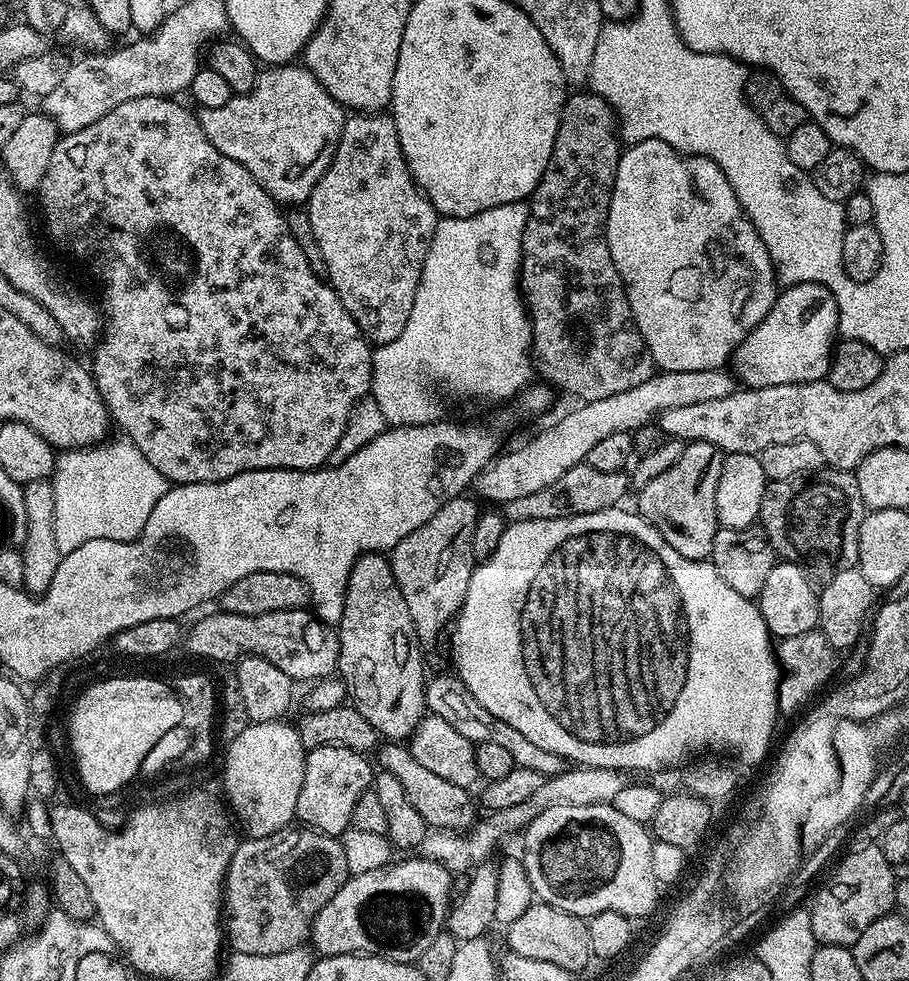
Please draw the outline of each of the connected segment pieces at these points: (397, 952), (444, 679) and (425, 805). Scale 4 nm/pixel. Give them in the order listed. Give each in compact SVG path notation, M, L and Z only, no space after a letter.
M419 854L413 856L413 860L397 859L387 868L366 870L366 874L357 876L349 875L342 890L338 890L338 894L334 894L334 898L330 898L330 902L326 902L322 910L318 910L310 933L311 947L320 956L363 954L384 956L388 960L403 964L416 964L422 950L427 950L430 942L434 942L434 938L438 938L438 934L445 931L454 876L436 860L425 860Z
M449 676L432 677L425 683L424 703L427 711L434 716L442 718L444 722L454 727L454 730L461 734L473 744L485 744L486 742L497 743L509 751L512 763L515 767L537 771L545 778L557 776L565 772L568 762L563 756L552 754L548 750L542 750L534 742L527 740L514 726L507 725L500 718L495 718L469 691L464 689L464 683L459 677Z
M388 742L385 745L385 748L383 745L378 752L379 767L385 772L394 774L394 778L398 778L402 790L406 790L406 798L410 798L414 810L422 814L429 829L444 828L447 832L464 832L477 823L478 804L474 796L471 796L473 793L469 789L454 786L454 782L446 782L446 778L433 774L426 766L421 766L418 758L414 758L411 747L400 742Z

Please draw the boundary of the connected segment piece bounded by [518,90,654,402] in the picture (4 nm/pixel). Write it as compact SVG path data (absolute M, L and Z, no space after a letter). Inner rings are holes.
M591 90L573 92L576 93L573 96L571 93L564 102L558 138L554 142L550 162L546 162L546 170L530 197L528 221L522 234L523 258L520 260L518 283L525 309L532 322L533 371L549 387L560 388L574 394L578 400L590 402L634 389L654 375L654 365L646 342L636 329L625 286L614 266L604 229L622 151L616 112ZM574 313L589 316L593 320L592 345L584 356L565 340L564 326Z

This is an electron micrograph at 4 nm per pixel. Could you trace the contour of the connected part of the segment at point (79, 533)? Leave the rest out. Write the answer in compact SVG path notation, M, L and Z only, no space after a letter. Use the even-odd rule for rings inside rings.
M109 439L91 448L70 448L57 455L50 481L54 494L54 535L61 553L74 550L82 546L82 542L94 538L137 540L146 526L146 518L150 518L150 510L154 510L158 498L168 492L170 482L154 470L154 465L142 455L142 450L138 450L132 440L119 439Z

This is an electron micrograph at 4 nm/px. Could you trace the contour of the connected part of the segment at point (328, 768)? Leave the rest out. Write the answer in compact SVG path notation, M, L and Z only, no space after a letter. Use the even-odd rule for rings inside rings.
M322 746L313 748L305 758L305 777L302 778L302 788L299 791L295 819L301 825L315 828L328 836L341 837L352 823L354 806L364 792L369 791L374 780L374 768L368 765L369 757L363 752L355 752L342 746Z

